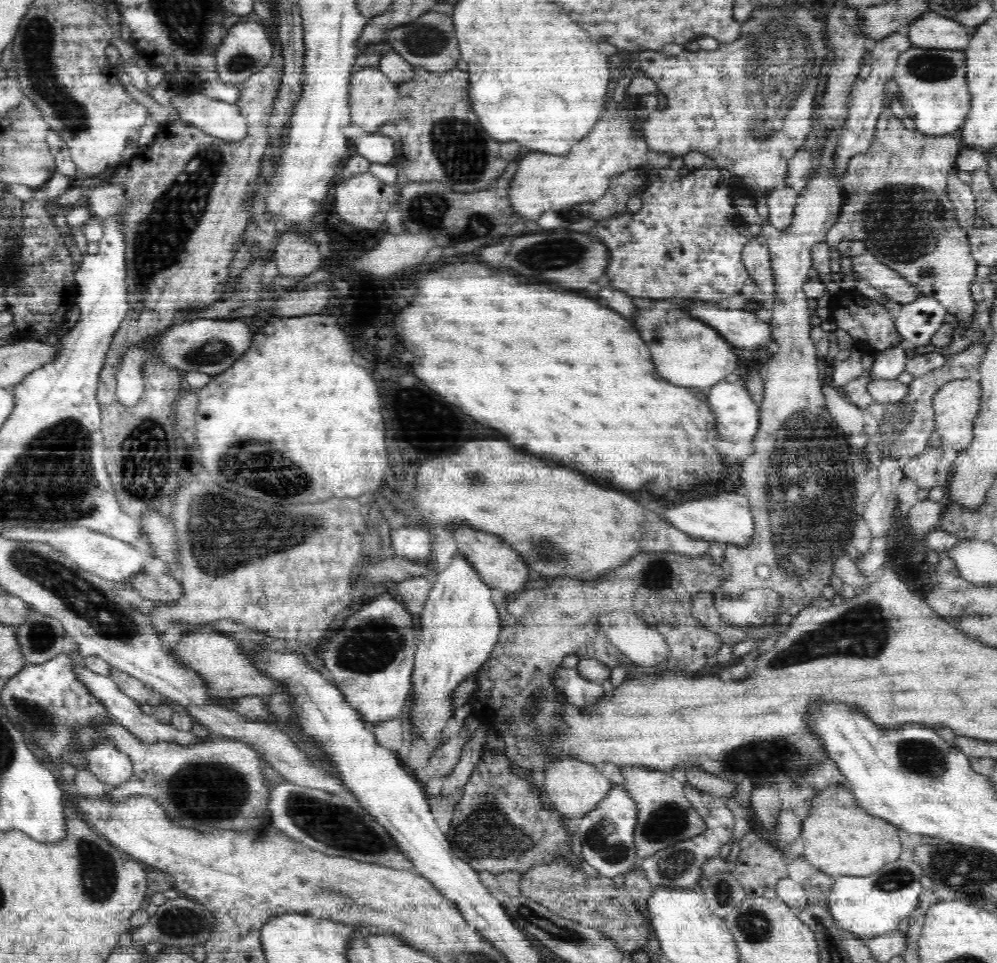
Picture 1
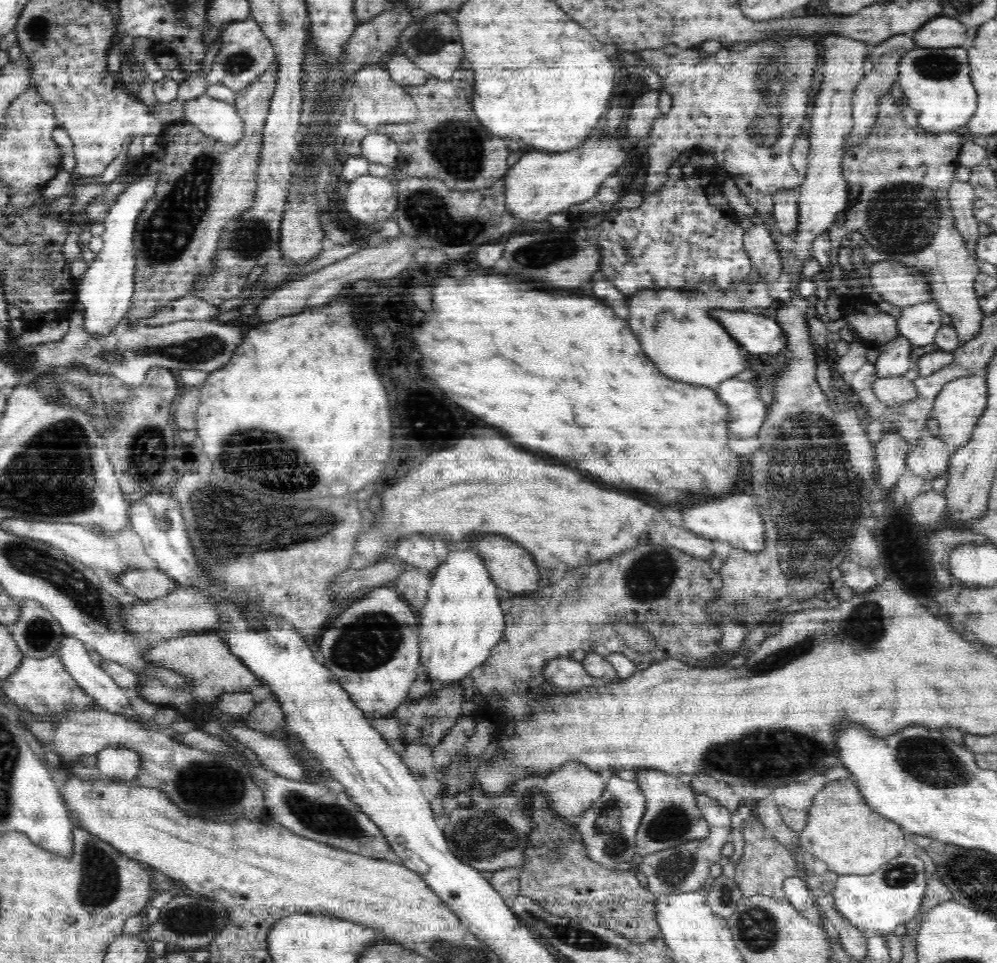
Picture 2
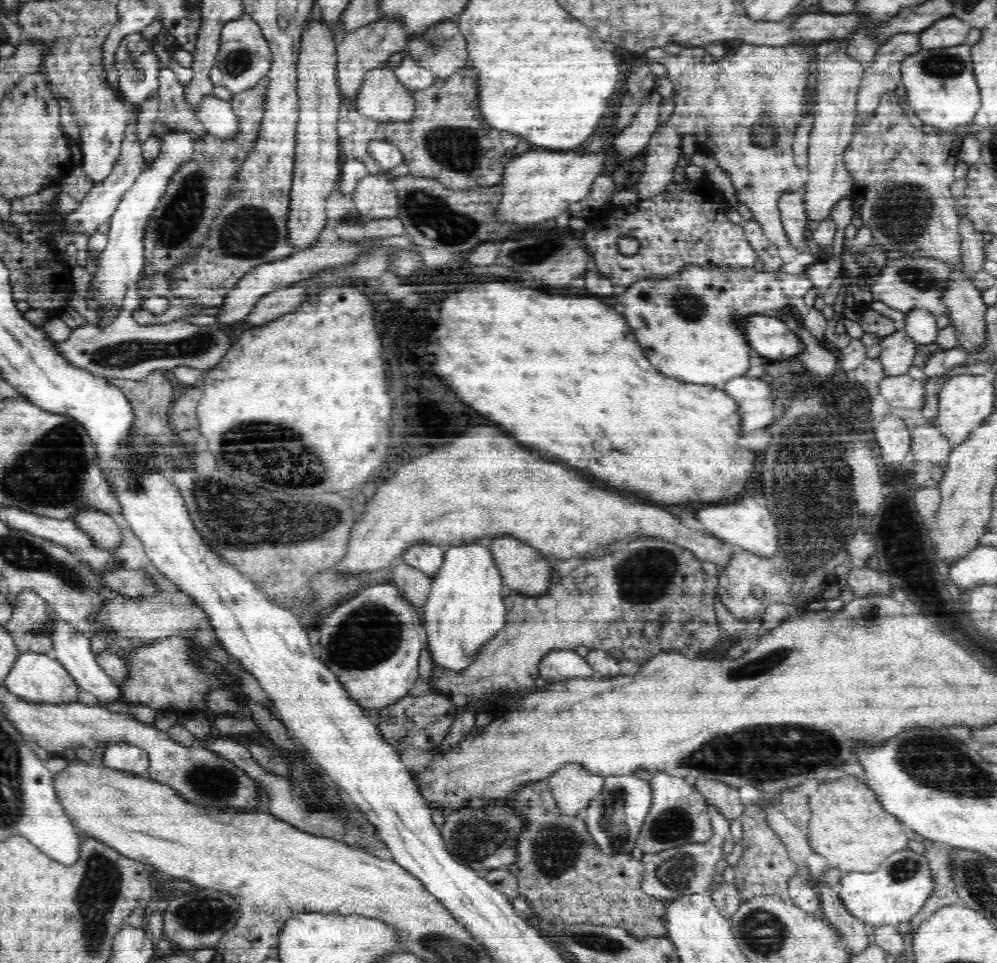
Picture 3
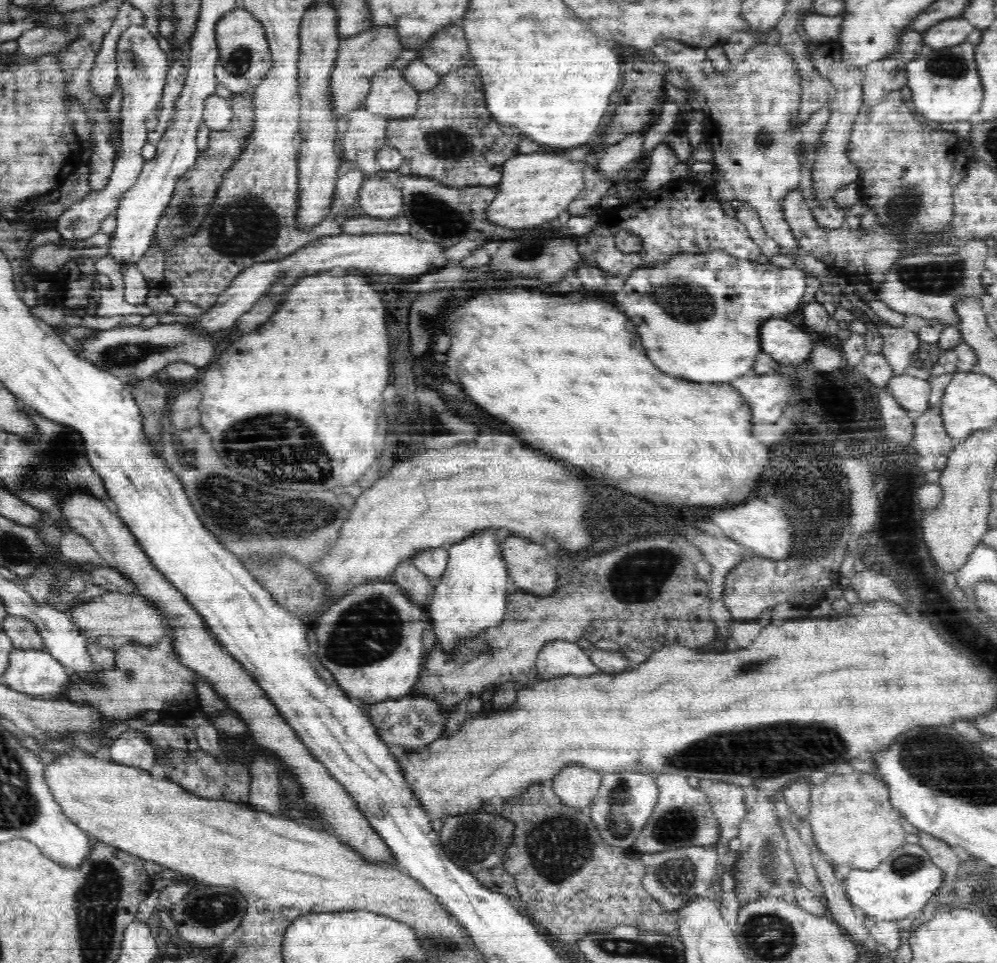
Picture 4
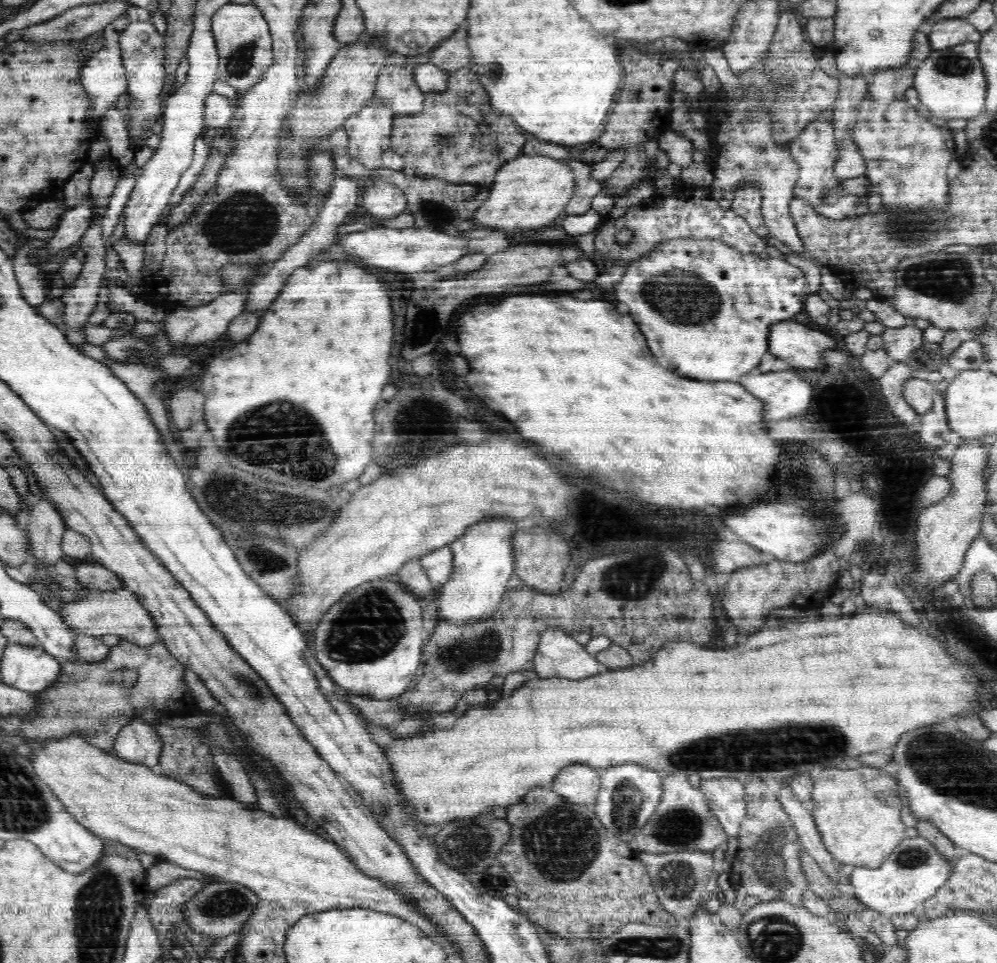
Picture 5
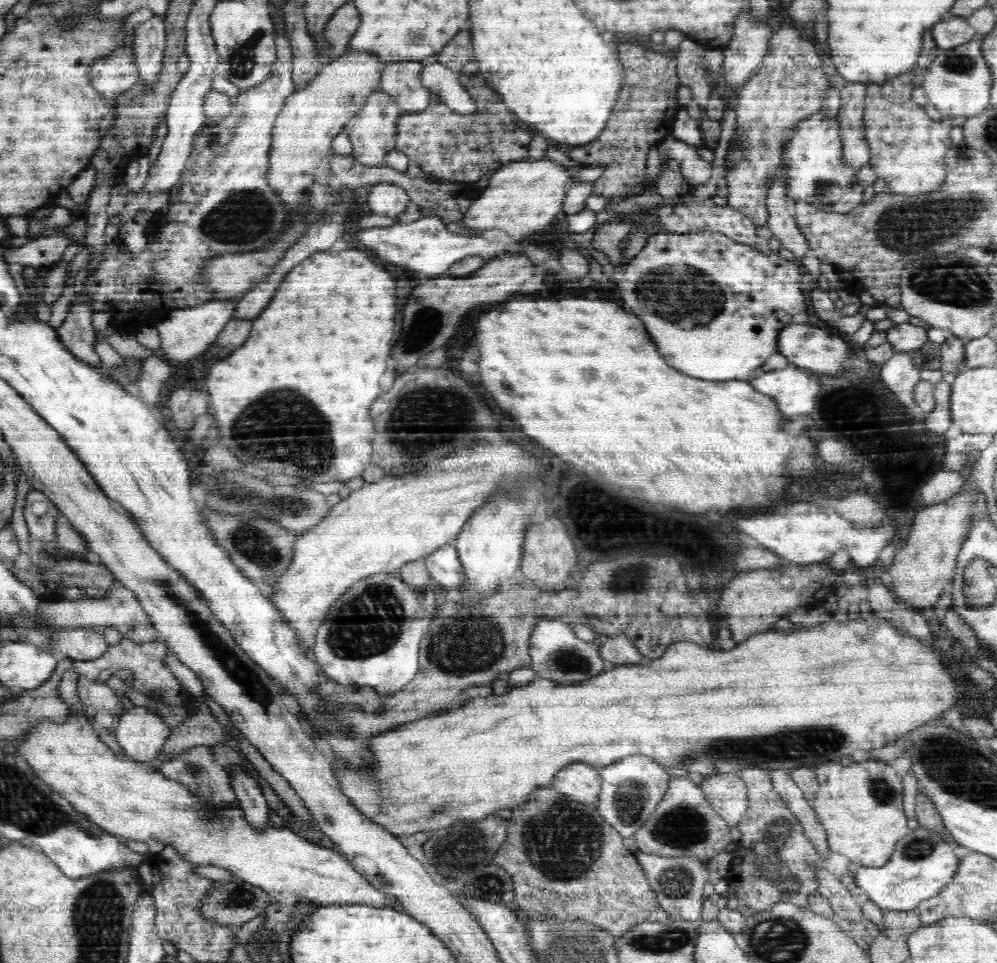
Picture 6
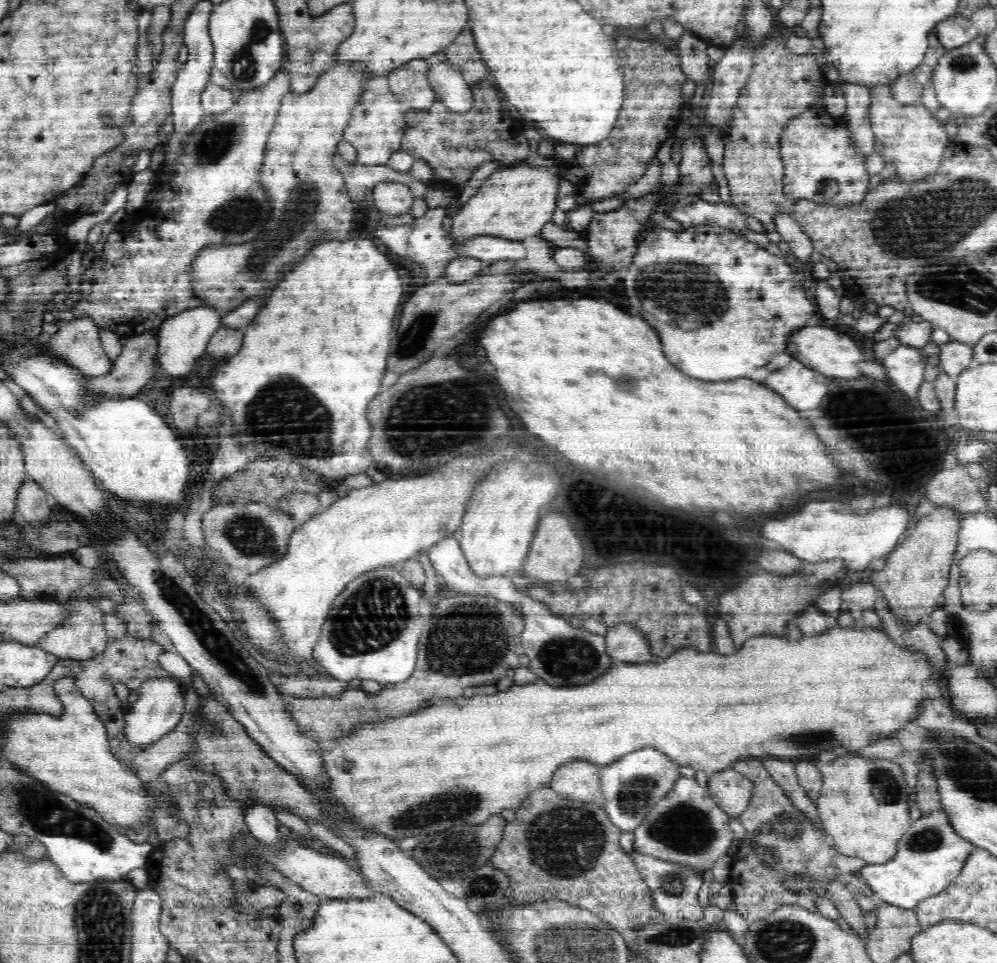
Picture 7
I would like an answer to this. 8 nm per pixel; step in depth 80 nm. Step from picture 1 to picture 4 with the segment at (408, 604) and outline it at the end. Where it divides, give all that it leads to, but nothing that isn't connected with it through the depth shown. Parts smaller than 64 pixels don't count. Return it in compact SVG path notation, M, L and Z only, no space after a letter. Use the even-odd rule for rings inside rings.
M411 559L401 562L392 574L394 584L402 588L403 594L414 603L425 607L430 599L434 585L423 572L420 572Z

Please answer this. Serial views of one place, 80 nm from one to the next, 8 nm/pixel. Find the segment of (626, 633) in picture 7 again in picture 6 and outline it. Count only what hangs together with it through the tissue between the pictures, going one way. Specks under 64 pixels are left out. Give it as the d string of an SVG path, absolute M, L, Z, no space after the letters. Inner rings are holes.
M623 634L609 637L600 646L599 655L609 666L636 665L638 663L648 663L650 660L642 656L633 642Z

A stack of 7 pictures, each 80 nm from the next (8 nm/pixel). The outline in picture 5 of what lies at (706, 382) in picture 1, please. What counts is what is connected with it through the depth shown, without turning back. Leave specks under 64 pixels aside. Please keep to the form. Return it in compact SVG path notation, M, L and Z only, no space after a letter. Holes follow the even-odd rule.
M674 238L666 240L664 244L651 251L650 254L638 258L636 262L632 262L627 268L625 274L621 278L616 290L616 308L624 310L628 308L628 314L640 322L640 330L648 340L648 348L656 362L660 366L664 366L666 370L674 370L680 376L690 376L694 380L700 381L730 381L737 380L744 374L757 371L761 356L769 352L769 330L775 322L790 321L792 316L796 316L802 312L805 299L808 296L806 287L806 279L804 272L796 266L784 261L781 258L767 259L760 258L758 254L742 254L738 253L734 248L728 246L725 242L717 238L702 238L702 240L688 240L687 238Z

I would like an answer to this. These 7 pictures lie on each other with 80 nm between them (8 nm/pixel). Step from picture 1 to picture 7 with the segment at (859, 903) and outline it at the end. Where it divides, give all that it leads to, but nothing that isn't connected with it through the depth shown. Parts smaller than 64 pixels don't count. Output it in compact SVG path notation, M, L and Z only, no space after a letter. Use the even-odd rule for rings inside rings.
M930 812L930 818L920 818L918 824L912 823L906 834L897 842L897 853L894 858L882 864L864 865L859 871L866 886L873 892L873 896L883 900L886 904L900 908L913 909L924 898L942 892L955 878L960 876L962 867L968 860L970 853L976 848L969 839L962 838L956 833L950 822L950 814L944 812Z

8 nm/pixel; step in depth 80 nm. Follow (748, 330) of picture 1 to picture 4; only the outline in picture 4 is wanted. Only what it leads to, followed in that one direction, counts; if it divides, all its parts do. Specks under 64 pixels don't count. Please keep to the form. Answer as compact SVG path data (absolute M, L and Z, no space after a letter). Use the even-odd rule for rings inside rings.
M769 318L761 322L759 328L761 352L770 354L770 356L779 364L788 364L792 368L805 363L808 360L809 354L812 352L816 343L822 342L823 335L811 332L805 327L796 326L790 321L781 318Z

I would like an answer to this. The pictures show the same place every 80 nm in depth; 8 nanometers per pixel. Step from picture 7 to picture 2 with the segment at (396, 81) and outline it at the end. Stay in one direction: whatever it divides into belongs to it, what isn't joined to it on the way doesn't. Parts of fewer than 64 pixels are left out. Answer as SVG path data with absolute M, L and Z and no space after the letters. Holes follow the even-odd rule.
M379 64L359 70L352 86L346 90L350 92L349 105L354 112L353 118L364 124L368 130L374 130L380 124L412 122L417 117L417 105L413 98L406 92L405 87L394 82L388 71Z

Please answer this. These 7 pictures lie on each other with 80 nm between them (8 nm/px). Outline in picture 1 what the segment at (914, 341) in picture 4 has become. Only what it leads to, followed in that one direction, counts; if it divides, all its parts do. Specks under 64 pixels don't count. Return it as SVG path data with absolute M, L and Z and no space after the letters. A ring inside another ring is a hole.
M904 343L892 346L875 354L875 359L869 377L871 380L892 380L905 370L908 360L908 346Z

